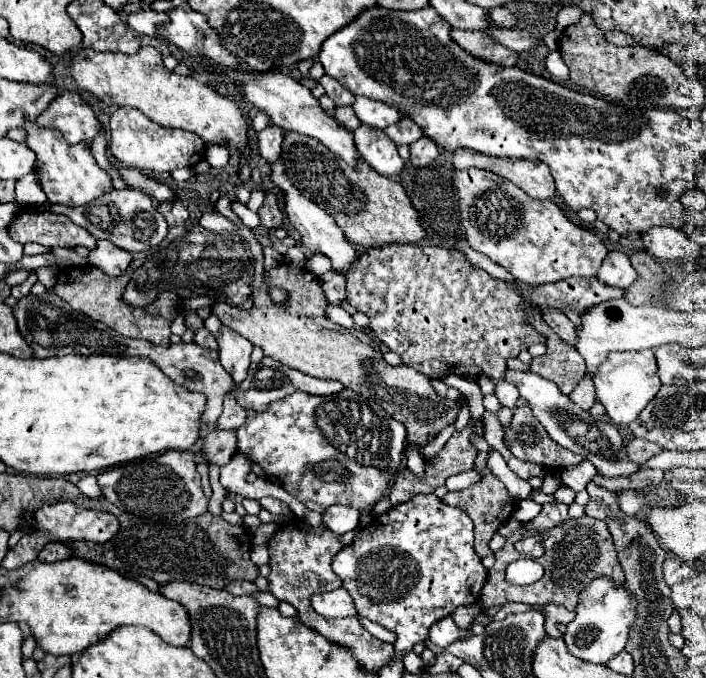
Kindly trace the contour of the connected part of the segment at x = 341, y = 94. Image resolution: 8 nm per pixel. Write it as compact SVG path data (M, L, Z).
M323 75L323 77L319 79L319 83L323 85L325 93L335 101L337 107L339 107L339 105L351 105L351 103L353 103L355 95L349 93L349 91L347 91L343 85L339 85L337 81L333 81L329 75Z

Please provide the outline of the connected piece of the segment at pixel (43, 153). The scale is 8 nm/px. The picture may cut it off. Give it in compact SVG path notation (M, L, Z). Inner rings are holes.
M29 121L29 125L23 125L23 129L27 133L27 137L25 137L27 147L37 155L35 173L37 173L37 179L39 179L49 203L63 203L69 207L77 207L77 205L85 205L113 189L109 173L97 165L87 143L69 145L63 139L63 135L57 133L57 129L41 129L37 123L31 123L31 121Z

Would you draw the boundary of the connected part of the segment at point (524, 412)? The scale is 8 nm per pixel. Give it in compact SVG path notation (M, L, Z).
M523 397L517 403L511 427L505 431L505 443L517 459L537 463L545 469L565 469L583 461L581 455L563 449L545 433Z

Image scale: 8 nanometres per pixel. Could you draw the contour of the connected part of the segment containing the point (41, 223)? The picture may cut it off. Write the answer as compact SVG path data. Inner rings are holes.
M21 207L19 217L11 223L9 235L17 243L41 243L45 247L67 247L73 249L83 245L93 249L97 245L95 237L89 237L85 229L73 225L67 215L53 215L39 207Z

